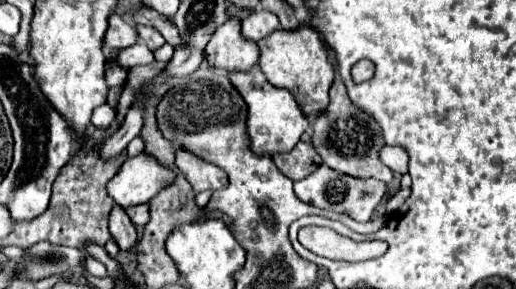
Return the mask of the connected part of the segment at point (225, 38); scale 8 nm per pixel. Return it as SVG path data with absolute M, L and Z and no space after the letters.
M237 19L225 21L213 33L211 41L205 47L205 53L209 69L223 71L249 71L259 59L257 43L245 41L241 37L241 23Z

